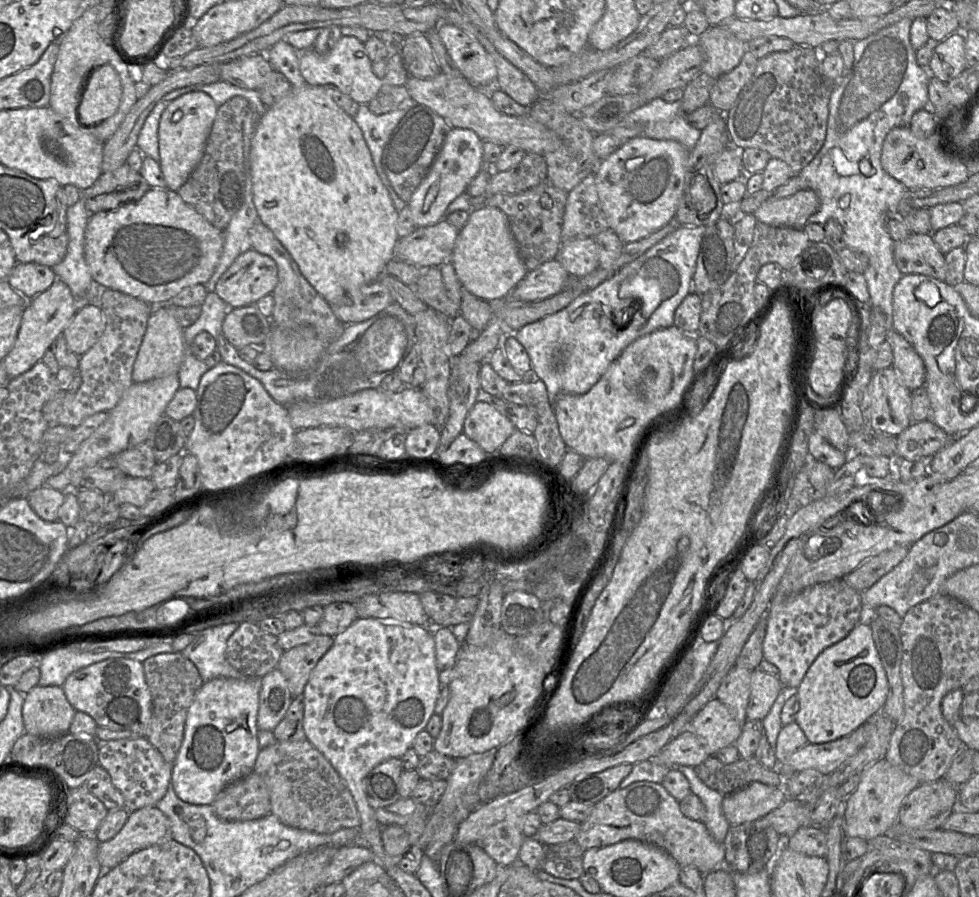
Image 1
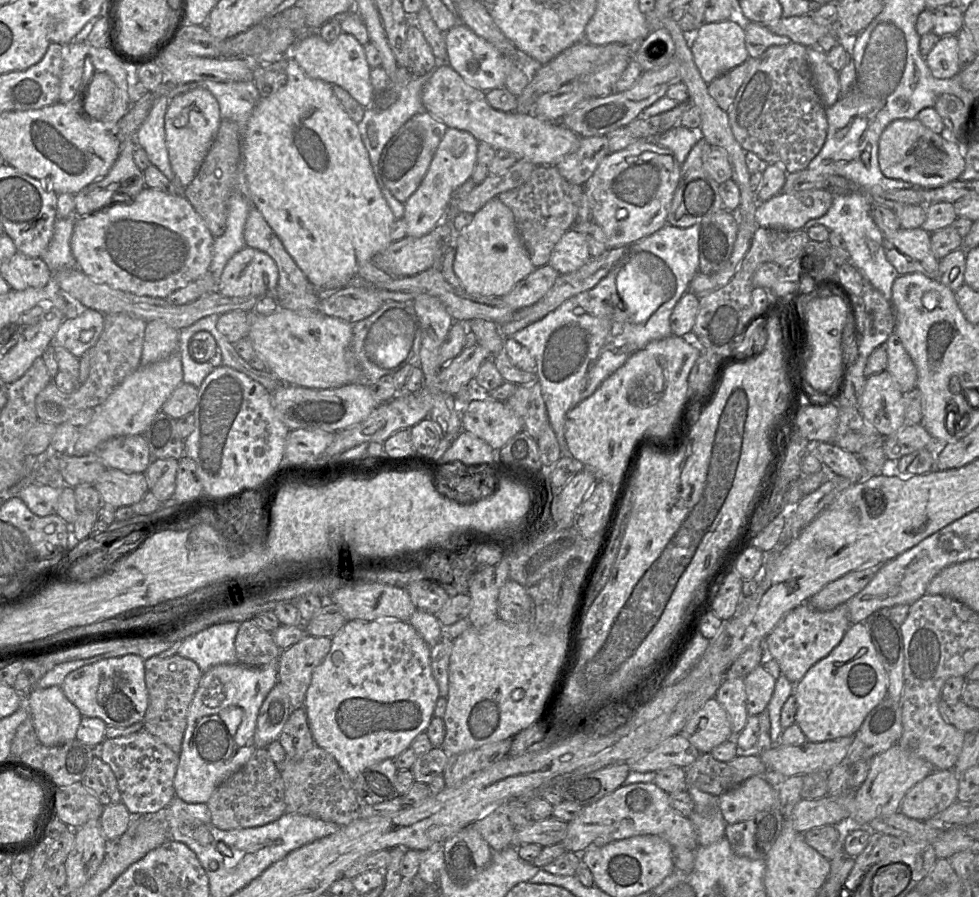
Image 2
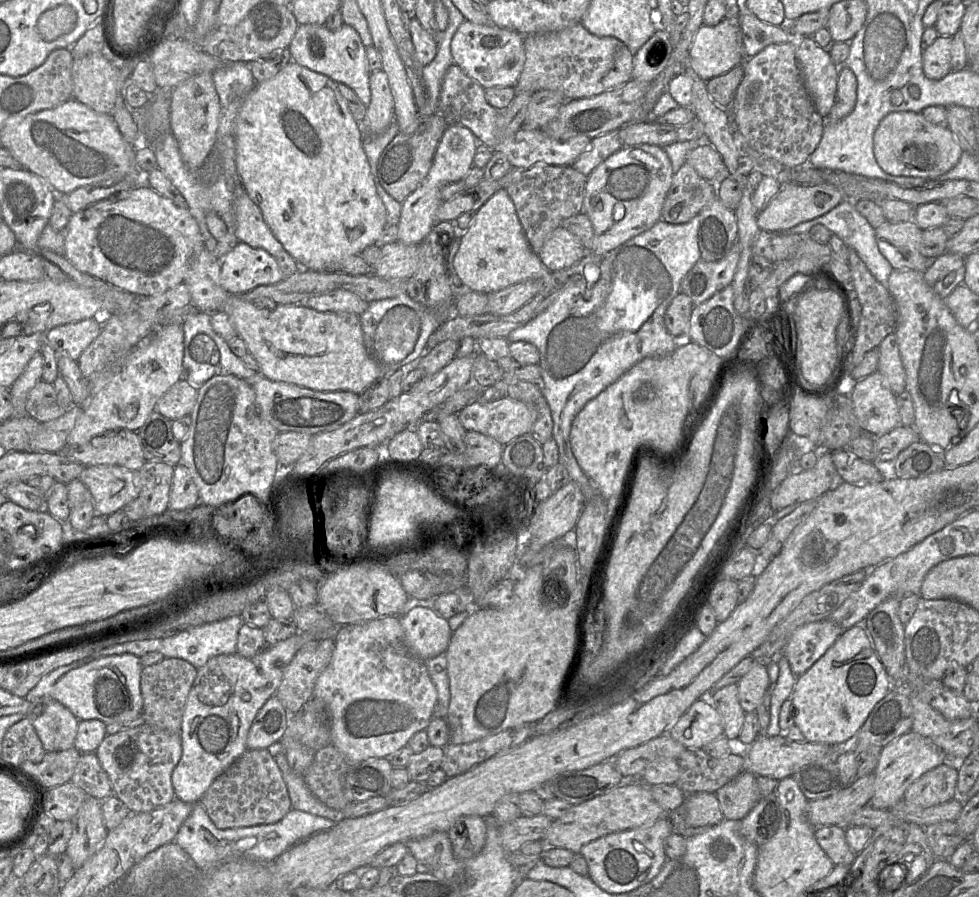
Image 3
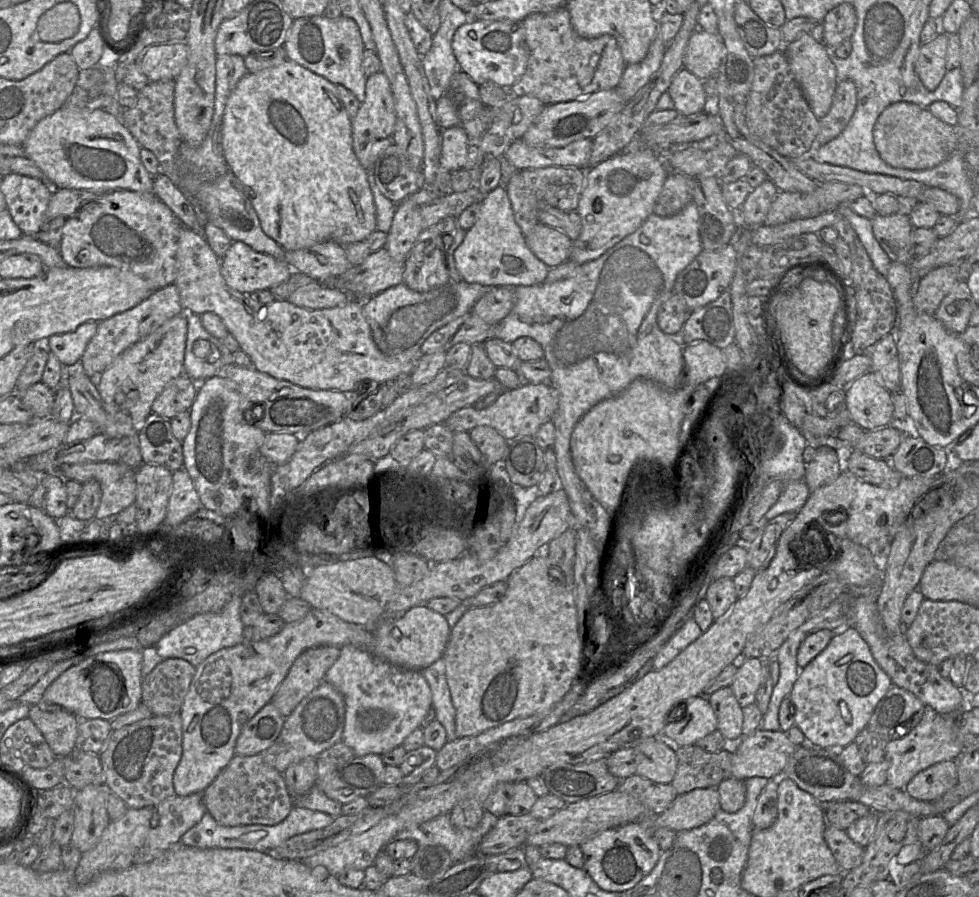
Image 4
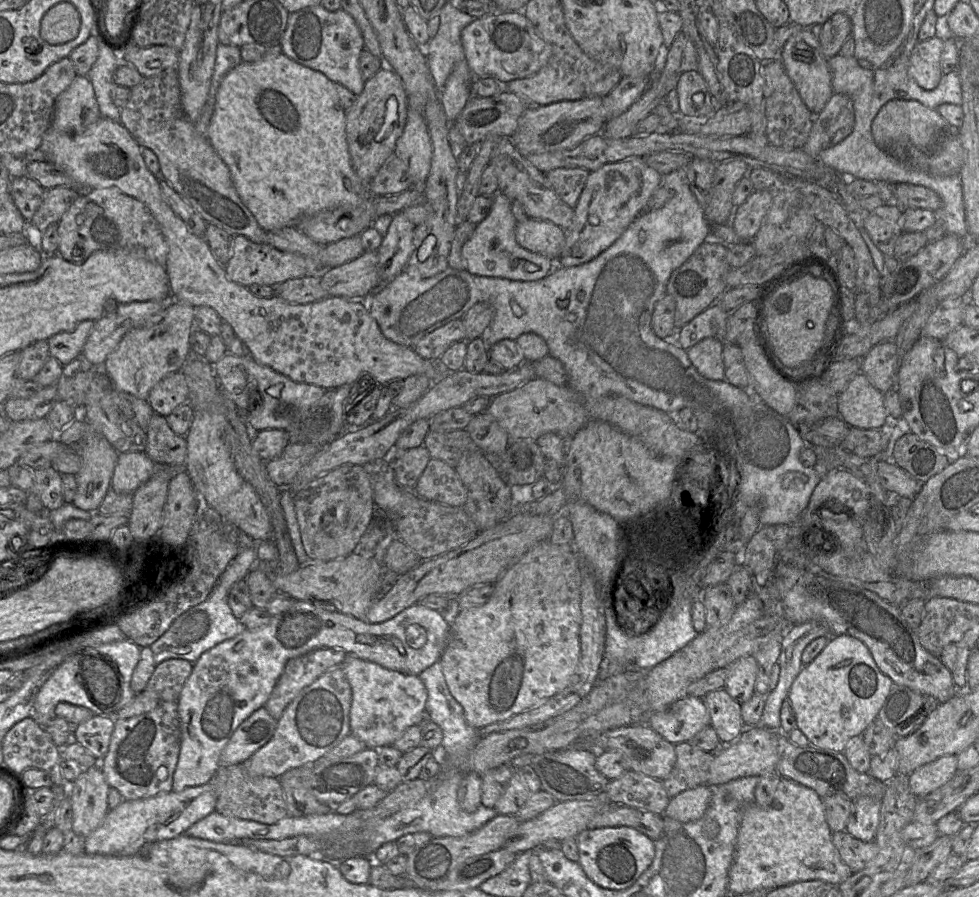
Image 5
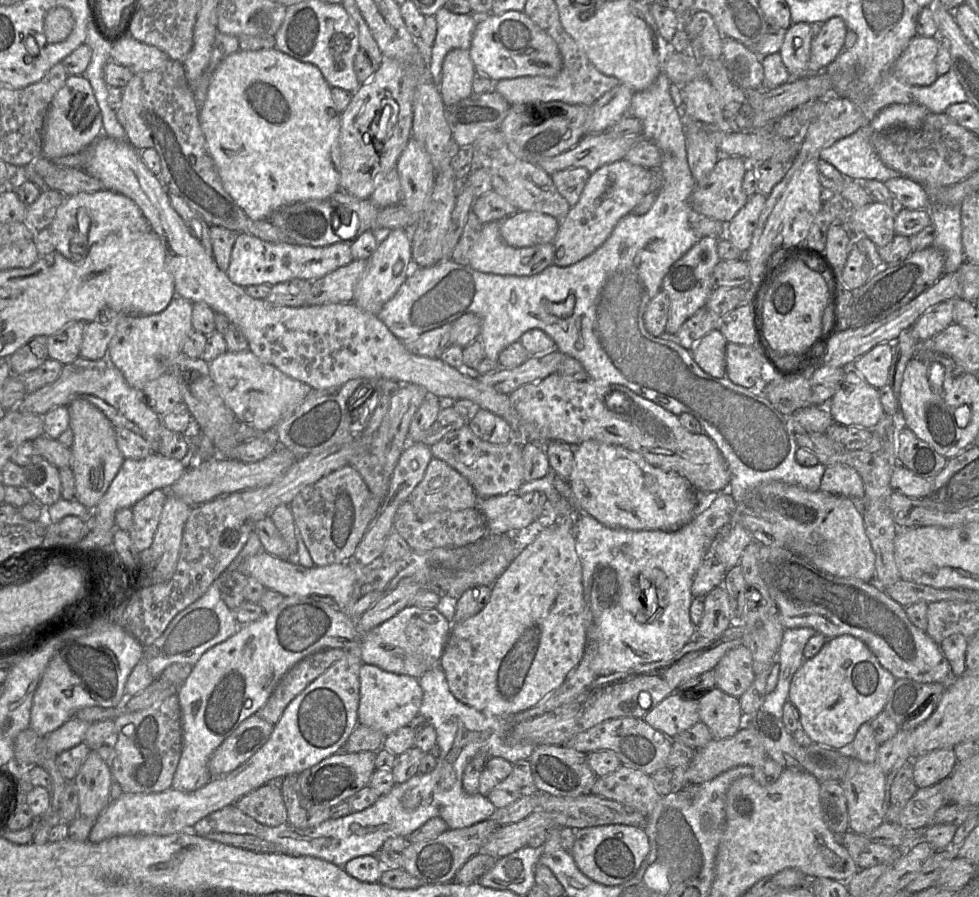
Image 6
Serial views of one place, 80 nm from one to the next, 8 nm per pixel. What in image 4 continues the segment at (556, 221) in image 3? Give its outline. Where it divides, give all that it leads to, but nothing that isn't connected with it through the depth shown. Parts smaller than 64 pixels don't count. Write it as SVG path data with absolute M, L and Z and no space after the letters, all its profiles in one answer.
M551 166L517 170L505 184L512 204L514 218L524 236L528 235L538 220L538 202L545 201L563 211L576 210L586 181L586 171L578 167Z

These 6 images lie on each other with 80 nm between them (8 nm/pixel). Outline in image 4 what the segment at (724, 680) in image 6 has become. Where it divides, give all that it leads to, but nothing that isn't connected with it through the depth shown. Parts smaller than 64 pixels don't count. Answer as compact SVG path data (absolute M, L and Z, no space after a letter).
M757 658L740 659L731 684L733 694L741 708L755 703L756 692L762 681L764 660Z

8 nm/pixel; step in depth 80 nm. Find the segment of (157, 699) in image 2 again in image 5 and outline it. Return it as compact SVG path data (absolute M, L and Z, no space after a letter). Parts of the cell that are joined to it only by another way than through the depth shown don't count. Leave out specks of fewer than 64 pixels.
M165 660L156 666L144 690L155 692L160 702L178 702L193 667L194 664L187 660Z

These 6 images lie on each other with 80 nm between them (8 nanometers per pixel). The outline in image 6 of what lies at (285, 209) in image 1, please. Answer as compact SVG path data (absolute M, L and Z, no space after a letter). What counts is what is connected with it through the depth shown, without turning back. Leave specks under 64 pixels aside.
M275 47L258 51L239 50L226 57L216 68L208 87L206 101L198 115L208 153L214 161L224 189L251 220L268 220L277 209L283 206L306 200L323 200L340 190L339 137L342 114L336 108L332 87L315 65L301 62Z

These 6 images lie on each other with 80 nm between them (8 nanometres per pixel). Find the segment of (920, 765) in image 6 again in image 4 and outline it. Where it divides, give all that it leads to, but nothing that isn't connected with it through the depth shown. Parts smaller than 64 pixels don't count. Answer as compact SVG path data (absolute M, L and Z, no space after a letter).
M947 760L917 773L905 786L905 791L916 800L932 802L957 783L957 761Z

